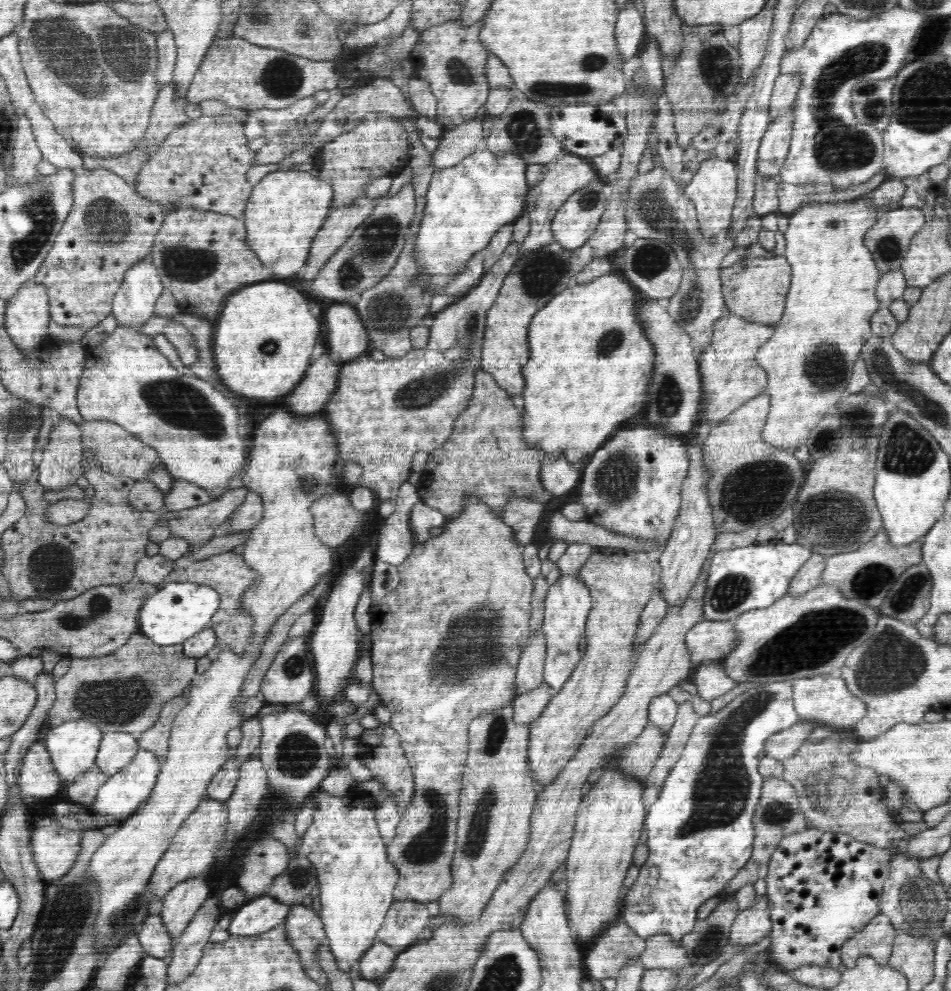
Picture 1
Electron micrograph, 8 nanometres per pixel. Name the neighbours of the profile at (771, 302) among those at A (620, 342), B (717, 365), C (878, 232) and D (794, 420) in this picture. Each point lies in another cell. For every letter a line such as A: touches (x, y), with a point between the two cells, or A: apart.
A: apart
B: touches (751, 320)
C: apart
D: touches (788, 288)

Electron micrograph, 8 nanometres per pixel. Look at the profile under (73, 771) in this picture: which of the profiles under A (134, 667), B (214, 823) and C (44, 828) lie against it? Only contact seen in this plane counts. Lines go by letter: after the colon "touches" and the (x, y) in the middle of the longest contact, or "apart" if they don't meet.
A: touches (80, 719)
B: apart
C: apart

